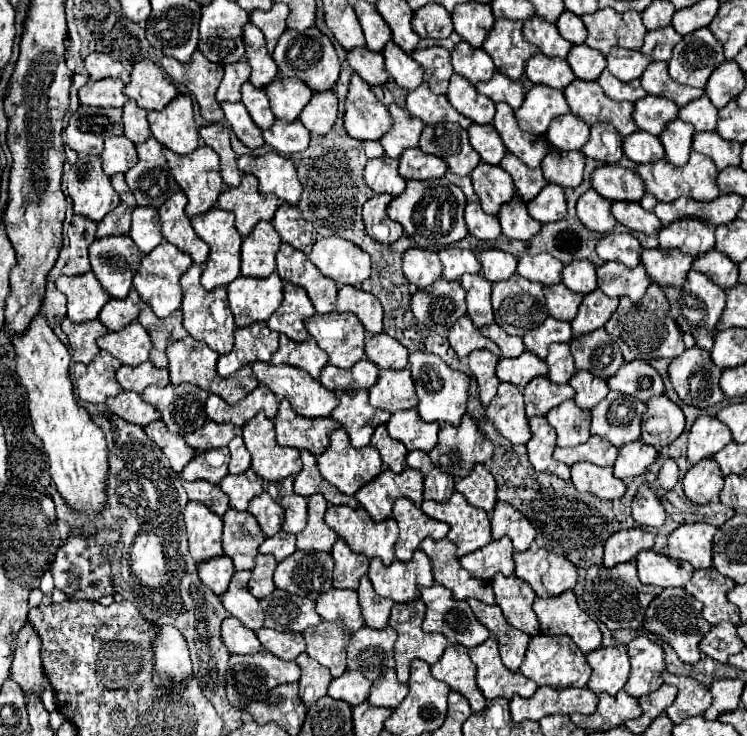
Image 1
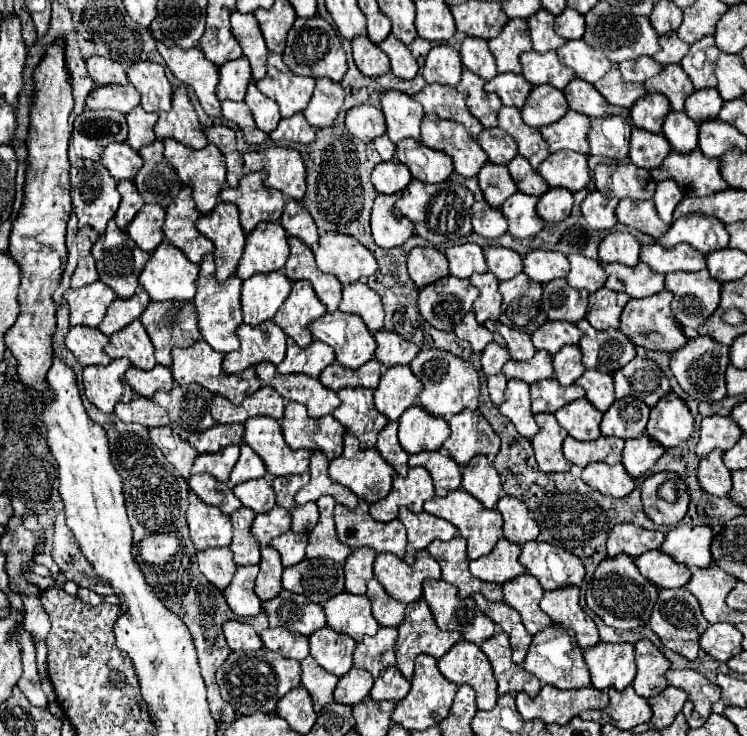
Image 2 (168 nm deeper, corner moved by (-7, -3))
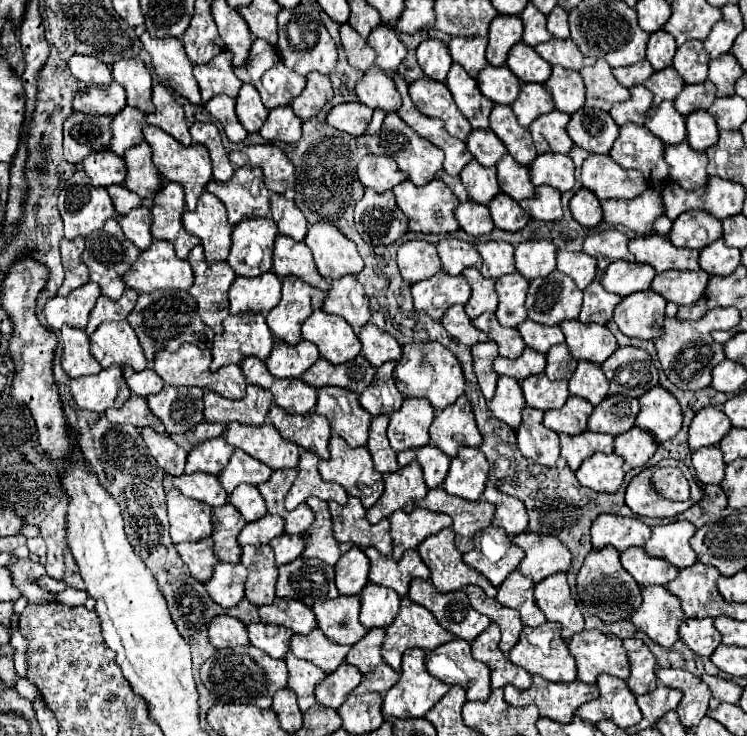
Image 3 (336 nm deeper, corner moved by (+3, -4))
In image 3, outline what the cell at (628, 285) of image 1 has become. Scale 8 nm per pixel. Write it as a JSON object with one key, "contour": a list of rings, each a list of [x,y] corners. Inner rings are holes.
{"contour":[[[613,262],[603,272],[603,286],[609,292],[615,292],[619,296],[629,296],[633,292],[641,292],[651,286],[655,276],[653,266],[639,264],[639,262]]]}

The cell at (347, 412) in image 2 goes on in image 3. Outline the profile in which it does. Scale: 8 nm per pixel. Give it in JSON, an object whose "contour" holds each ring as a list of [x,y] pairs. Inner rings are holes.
{"contour":[[[323,386],[317,394],[315,412],[323,414],[331,424],[331,434],[341,436],[349,446],[367,444],[371,416],[359,406],[355,392]]]}

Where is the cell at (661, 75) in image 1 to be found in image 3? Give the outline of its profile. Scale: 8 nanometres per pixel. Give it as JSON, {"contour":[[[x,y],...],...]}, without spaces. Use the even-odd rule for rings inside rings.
{"contour":[[[669,66],[669,68],[663,68],[663,70],[655,72],[651,78],[647,78],[643,82],[643,86],[649,88],[655,94],[653,104],[661,104],[663,100],[675,100],[677,94],[683,90],[685,82],[677,74],[677,70],[673,66]]]}

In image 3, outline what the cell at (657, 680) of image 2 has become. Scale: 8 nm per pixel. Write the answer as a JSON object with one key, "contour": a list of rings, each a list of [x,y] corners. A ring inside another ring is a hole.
{"contour":[[[627,638],[623,642],[629,662],[631,662],[631,676],[627,678],[627,686],[635,696],[653,692],[657,688],[657,678],[655,678],[655,656],[649,652],[649,648],[637,640],[637,638]]]}

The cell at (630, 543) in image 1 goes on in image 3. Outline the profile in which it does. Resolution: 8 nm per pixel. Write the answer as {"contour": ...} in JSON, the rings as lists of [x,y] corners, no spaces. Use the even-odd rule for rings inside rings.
{"contour":[[[599,514],[591,526],[591,542],[595,550],[611,544],[619,552],[631,546],[643,546],[651,536],[651,528],[639,518]]]}

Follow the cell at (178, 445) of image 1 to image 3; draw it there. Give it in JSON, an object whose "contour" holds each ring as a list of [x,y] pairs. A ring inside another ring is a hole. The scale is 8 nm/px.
{"contour":[[[143,428],[141,432],[151,456],[157,460],[157,464],[171,476],[181,476],[187,460],[187,452],[177,446],[169,434],[159,434],[153,428]]]}

